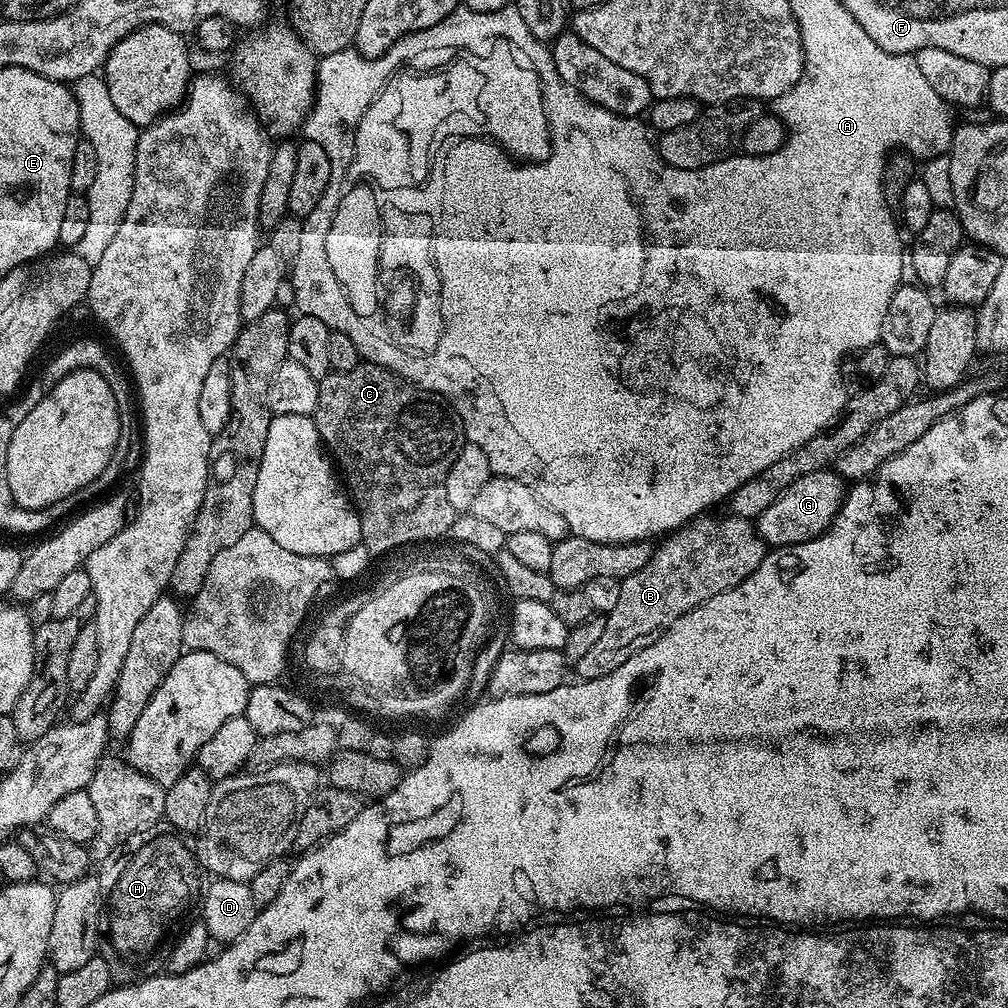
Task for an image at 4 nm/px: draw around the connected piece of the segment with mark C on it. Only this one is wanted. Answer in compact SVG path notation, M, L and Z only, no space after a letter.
M362 362L358 366L354 366L354 370L349 372L331 371L319 380L318 406L314 413L314 419L320 435L320 443L324 445L330 453L331 459L338 465L339 471L342 473L343 483L350 493L350 499L360 519L360 543L384 549L388 548L388 545L396 544L396 541L416 540L416 537L430 539L431 536L434 536L436 539L441 539L447 535L448 531L451 531L452 523L455 522L458 513L446 499L446 474L450 474L450 466L454 466L454 458L458 458L460 449L464 447L466 441L464 438L464 421L449 401L442 396L437 396L435 392L428 392L408 380L403 380L401 376L386 370L382 366Z

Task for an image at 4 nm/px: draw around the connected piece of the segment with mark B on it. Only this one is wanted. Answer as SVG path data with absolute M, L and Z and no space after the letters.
M704 514L685 524L653 551L650 562L638 574L620 581L622 595L614 610L604 616L606 630L602 630L598 643L583 658L574 661L574 672L579 679L602 678L610 670L618 670L626 658L658 642L660 635L674 626L682 614L702 606L714 594L738 586L738 582L758 570L766 555L765 542L751 519L731 515L715 520L712 514Z

